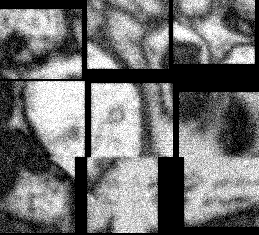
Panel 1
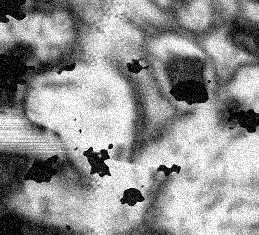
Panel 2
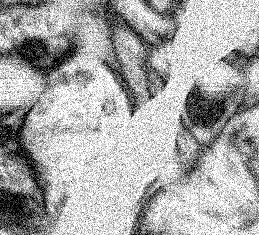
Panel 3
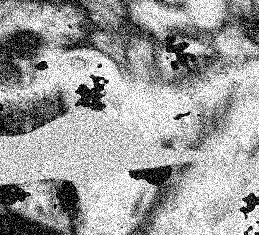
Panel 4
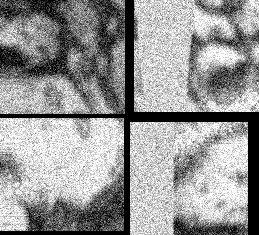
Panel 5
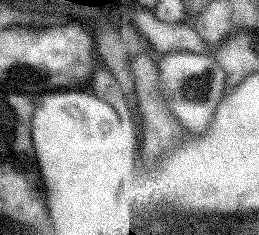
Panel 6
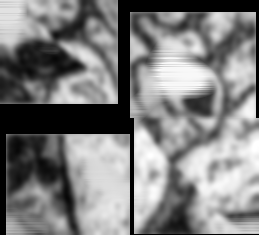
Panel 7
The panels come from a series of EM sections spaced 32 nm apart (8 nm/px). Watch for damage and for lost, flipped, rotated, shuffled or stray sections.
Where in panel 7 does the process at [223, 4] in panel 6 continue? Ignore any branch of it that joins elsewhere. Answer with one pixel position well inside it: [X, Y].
[219, 23]

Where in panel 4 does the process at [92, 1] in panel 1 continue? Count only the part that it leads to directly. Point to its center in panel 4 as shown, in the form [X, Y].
[107, 41]

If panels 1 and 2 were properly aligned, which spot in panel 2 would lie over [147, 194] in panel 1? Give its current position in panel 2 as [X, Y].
[194, 206]

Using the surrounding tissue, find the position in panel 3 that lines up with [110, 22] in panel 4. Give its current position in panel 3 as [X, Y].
[97, 4]

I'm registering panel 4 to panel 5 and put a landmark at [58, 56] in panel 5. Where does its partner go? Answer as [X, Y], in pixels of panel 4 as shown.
[85, 39]

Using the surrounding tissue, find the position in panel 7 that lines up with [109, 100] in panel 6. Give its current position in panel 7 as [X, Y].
[98, 44]

